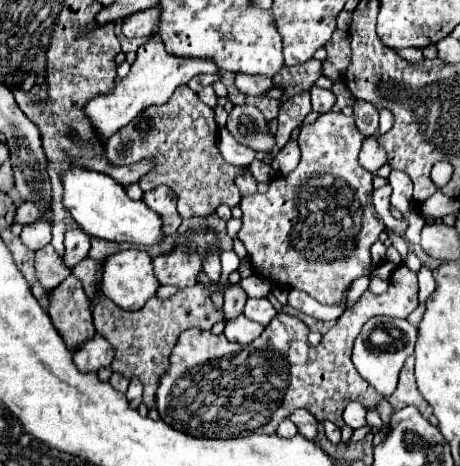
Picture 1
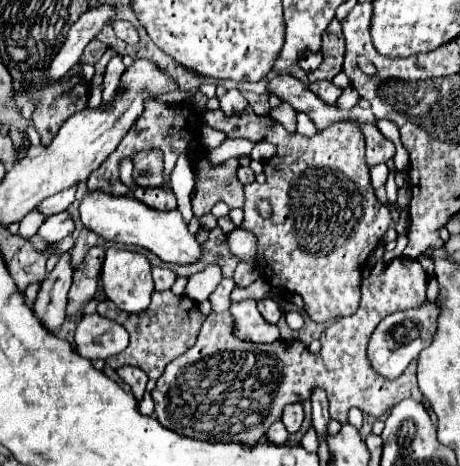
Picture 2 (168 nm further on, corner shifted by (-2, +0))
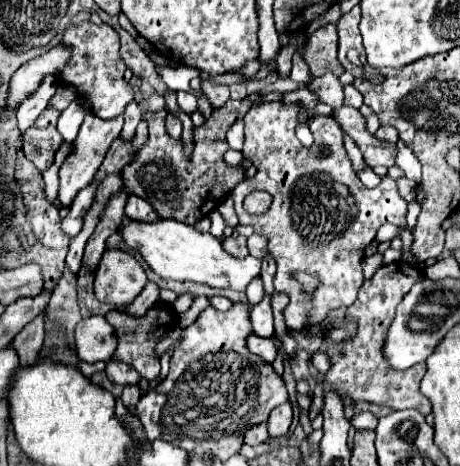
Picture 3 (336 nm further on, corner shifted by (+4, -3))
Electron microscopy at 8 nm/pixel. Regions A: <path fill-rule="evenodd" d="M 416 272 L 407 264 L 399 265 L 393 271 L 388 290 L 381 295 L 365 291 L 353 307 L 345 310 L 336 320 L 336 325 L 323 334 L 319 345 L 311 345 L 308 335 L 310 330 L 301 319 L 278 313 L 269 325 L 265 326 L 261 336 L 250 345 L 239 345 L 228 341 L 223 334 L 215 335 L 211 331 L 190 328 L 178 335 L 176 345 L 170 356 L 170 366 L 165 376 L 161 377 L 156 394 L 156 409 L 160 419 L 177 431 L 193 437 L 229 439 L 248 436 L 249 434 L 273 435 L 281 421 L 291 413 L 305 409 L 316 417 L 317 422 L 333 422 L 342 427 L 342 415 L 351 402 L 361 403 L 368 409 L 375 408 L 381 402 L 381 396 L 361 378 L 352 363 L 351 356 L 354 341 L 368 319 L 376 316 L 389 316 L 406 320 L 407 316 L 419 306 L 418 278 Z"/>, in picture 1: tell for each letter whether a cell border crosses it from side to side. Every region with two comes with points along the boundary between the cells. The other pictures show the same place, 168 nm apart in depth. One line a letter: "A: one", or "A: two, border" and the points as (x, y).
A: one

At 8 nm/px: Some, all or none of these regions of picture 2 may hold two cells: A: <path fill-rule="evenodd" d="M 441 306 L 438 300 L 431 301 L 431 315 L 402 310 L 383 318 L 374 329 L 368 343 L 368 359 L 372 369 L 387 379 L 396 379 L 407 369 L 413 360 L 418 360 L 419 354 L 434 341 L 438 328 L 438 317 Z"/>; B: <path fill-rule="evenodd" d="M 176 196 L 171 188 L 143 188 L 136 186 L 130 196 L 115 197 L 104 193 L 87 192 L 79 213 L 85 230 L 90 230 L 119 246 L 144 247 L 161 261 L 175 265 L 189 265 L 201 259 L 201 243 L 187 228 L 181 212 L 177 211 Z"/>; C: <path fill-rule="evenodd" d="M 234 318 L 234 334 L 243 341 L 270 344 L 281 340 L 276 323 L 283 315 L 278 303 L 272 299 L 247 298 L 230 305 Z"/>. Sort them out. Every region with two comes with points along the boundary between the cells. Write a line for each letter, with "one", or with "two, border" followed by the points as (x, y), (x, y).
A: one
B: two, border (130, 195), (148, 207), (156, 208), (159, 211), (176, 209)
C: two, border (258, 300), (257, 307), (260, 315), (268, 323), (275, 324)

